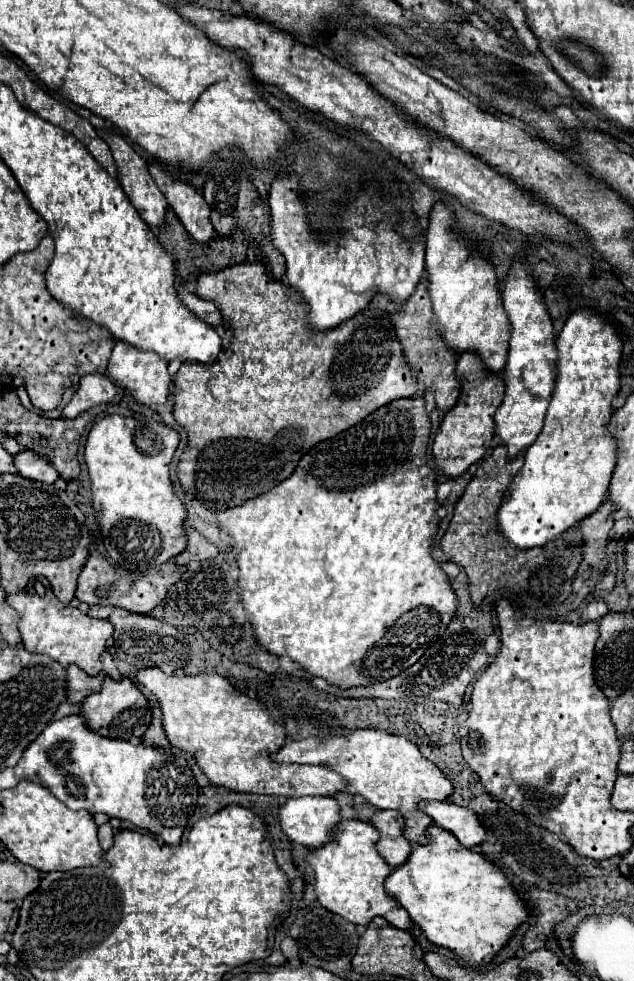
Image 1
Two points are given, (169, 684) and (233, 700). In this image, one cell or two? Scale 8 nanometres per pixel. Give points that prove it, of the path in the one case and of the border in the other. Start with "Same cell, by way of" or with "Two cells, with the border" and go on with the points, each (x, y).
Same cell, by way of (196, 696), (228, 707)

